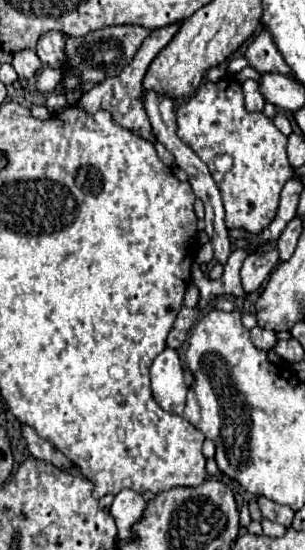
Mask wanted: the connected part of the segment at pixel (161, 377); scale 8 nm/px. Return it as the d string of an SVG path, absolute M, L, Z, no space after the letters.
M164 349L150 367L152 393L156 403L174 415L182 415L186 405L188 387L184 383L184 371L174 349Z

